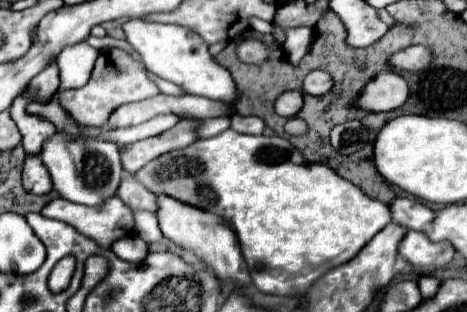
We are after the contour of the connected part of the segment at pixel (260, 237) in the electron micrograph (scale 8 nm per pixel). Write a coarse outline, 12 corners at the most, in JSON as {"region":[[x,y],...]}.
{"region":[[227,129],[135,173],[305,291],[391,223],[285,137]]}

